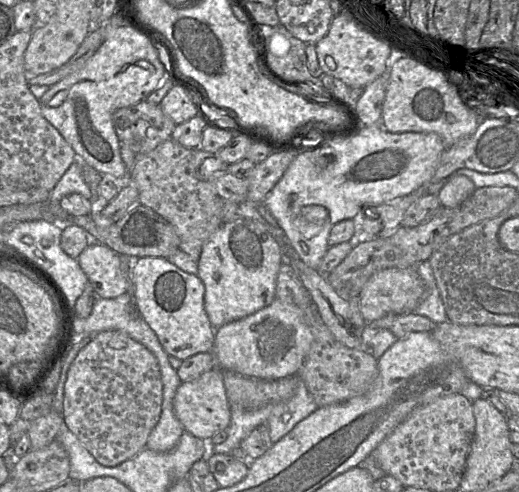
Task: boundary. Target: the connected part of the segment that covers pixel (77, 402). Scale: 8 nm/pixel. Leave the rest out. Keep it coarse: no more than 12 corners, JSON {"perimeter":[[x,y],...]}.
{"perimeter":[[119,330],[72,362],[62,417],[115,467],[146,447],[163,384]]}

